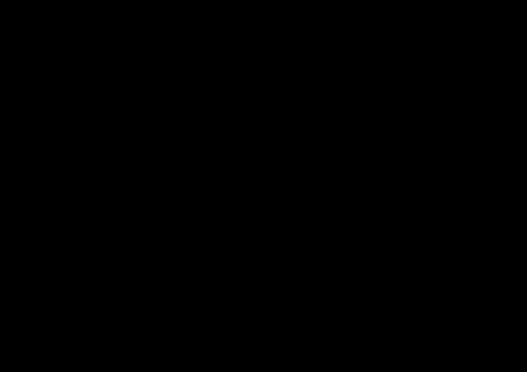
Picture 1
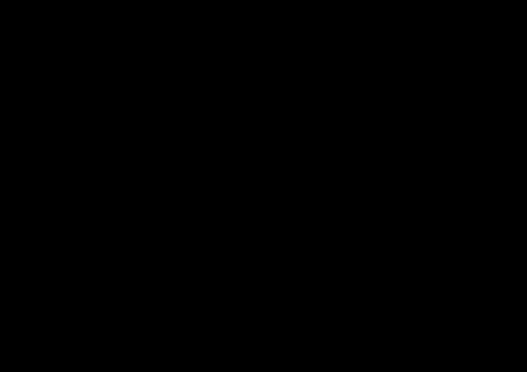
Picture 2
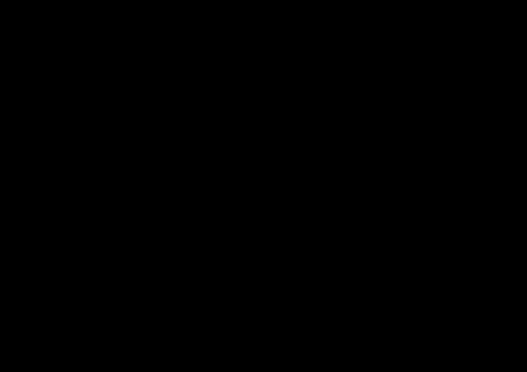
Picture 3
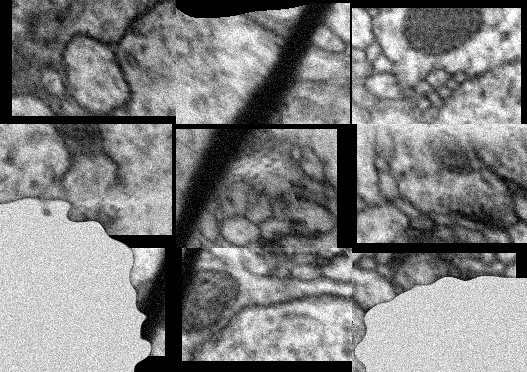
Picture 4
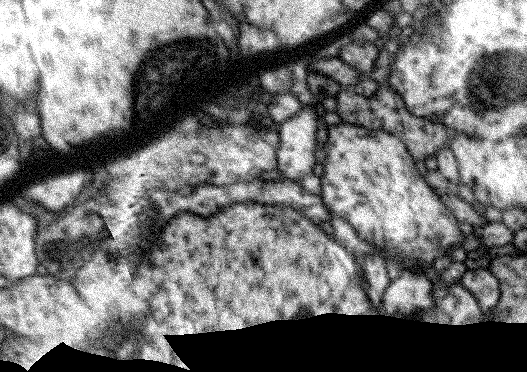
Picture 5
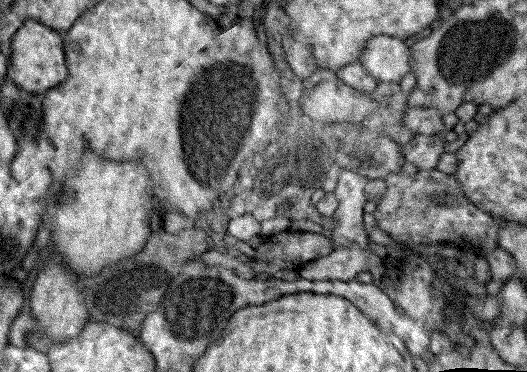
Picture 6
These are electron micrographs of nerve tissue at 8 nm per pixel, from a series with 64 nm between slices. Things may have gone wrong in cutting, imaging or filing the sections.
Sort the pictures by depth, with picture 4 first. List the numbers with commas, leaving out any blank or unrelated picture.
4, 6, 5

